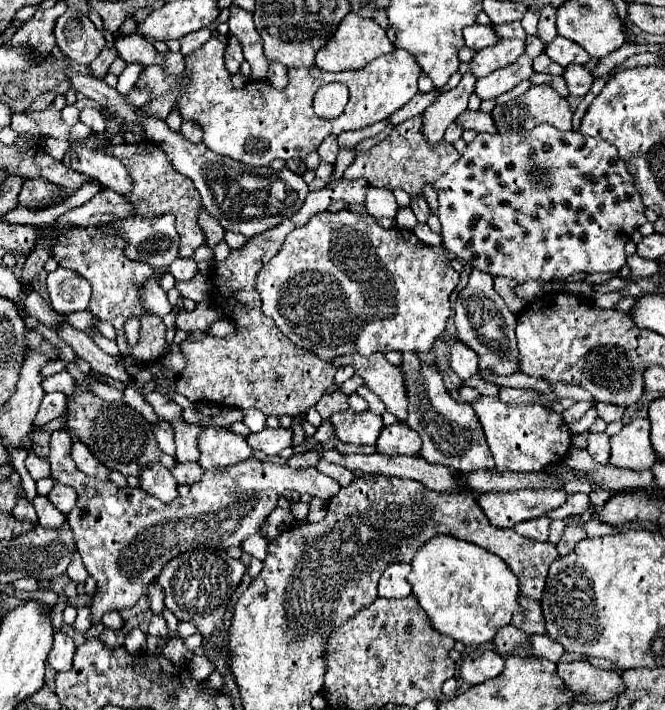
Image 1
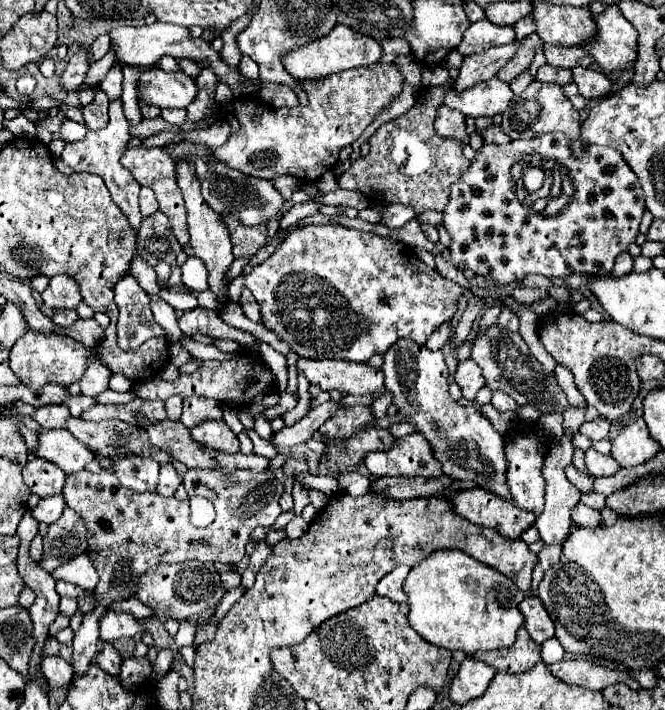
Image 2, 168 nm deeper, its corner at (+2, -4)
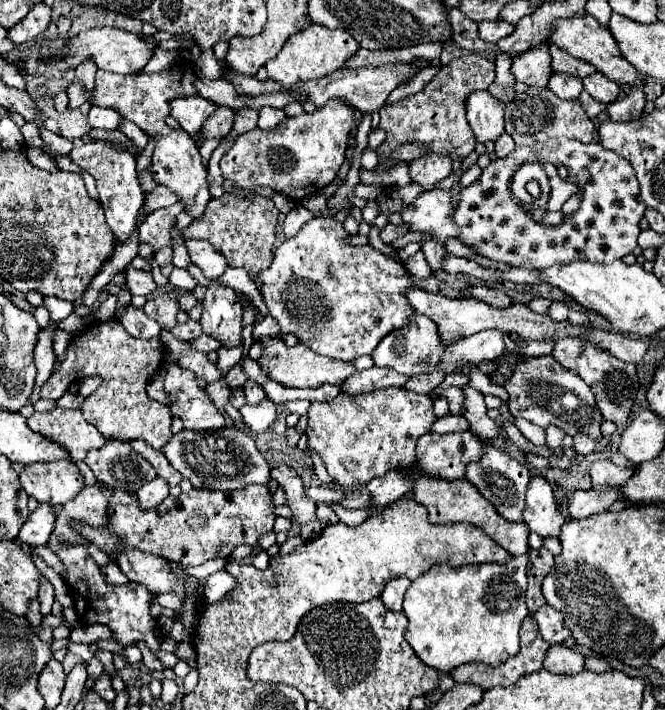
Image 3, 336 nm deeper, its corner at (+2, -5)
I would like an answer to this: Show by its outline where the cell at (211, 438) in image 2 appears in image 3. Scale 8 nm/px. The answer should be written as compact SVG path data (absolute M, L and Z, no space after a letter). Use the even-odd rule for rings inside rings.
M179 365L165 369L165 393L171 397L169 411L193 431L209 431L225 425L225 417L209 399L195 373Z

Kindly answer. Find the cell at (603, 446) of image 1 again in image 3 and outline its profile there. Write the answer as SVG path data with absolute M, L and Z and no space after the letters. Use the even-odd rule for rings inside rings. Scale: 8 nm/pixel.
M595 461L591 465L591 481L601 487L623 487L633 475L629 467L617 467L611 461Z

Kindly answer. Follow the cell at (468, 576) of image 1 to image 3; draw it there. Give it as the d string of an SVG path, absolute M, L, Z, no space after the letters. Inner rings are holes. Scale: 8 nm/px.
M527 555L509 557L507 563L483 563L483 565L467 565L463 569L453 569L447 565L439 565L429 569L423 577L415 579L405 593L403 611L407 615L405 639L411 649L419 655L419 659L437 669L439 673L449 673L451 669L465 663L485 663L485 665L501 665L509 657L519 651L519 629L523 619L529 615L525 607L525 575Z

